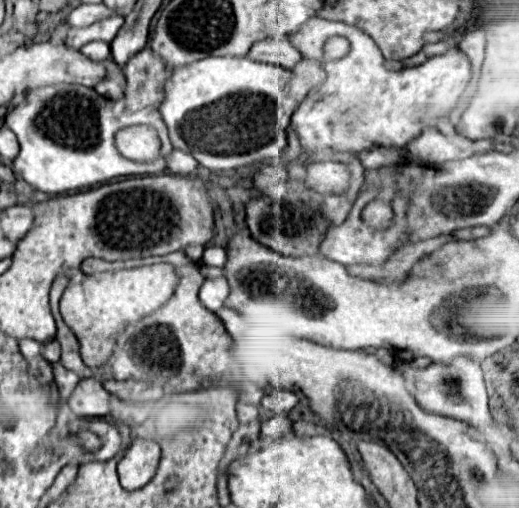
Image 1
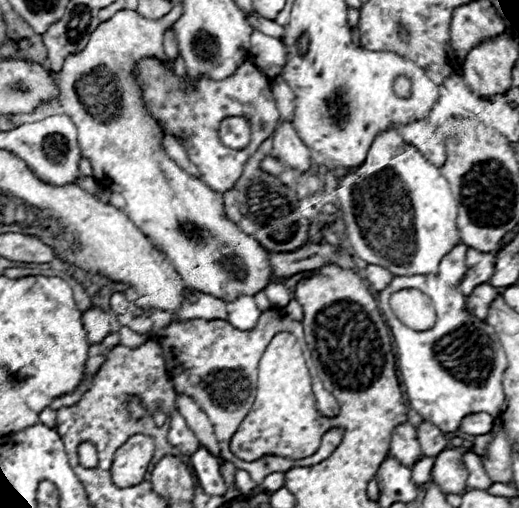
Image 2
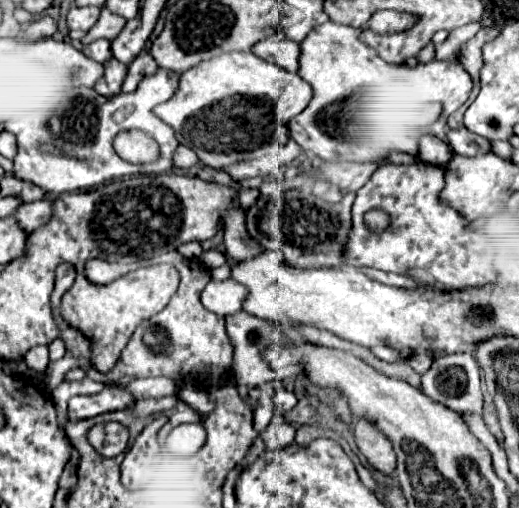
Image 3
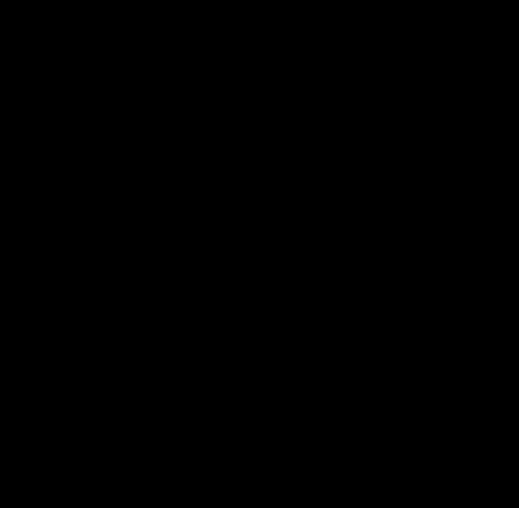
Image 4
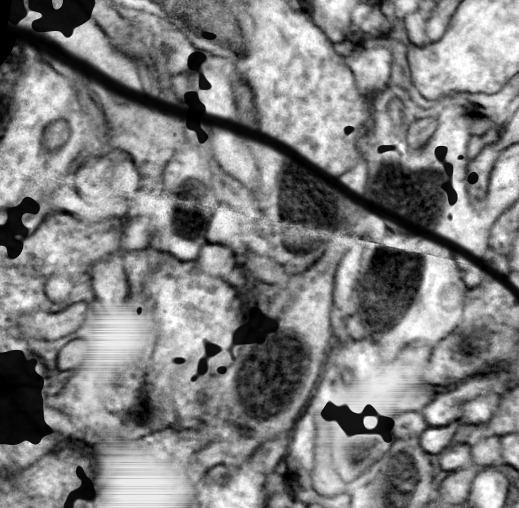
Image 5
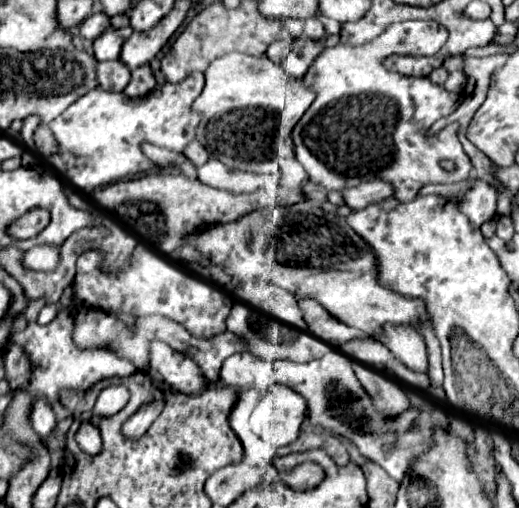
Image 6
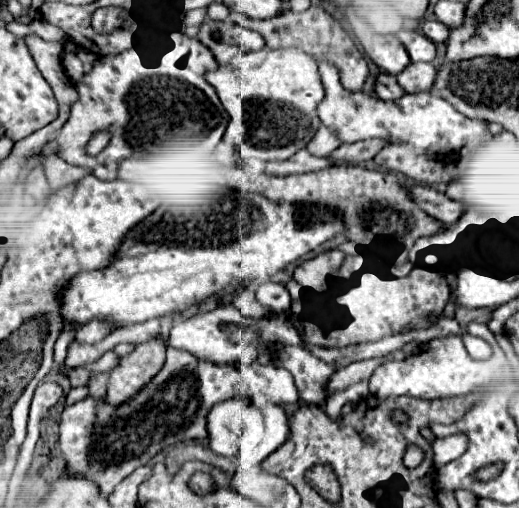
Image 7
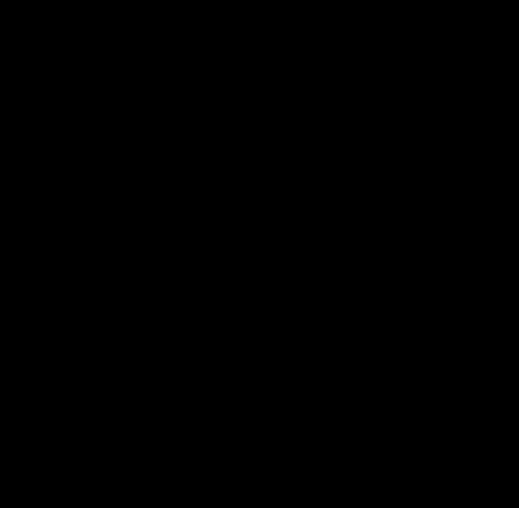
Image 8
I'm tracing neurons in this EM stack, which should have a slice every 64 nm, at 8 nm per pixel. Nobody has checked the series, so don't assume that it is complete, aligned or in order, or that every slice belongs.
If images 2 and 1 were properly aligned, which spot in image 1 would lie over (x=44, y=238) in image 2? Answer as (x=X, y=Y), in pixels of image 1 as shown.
(x=377, y=434)

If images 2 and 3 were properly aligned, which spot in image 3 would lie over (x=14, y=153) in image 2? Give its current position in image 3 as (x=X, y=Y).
(x=466, y=419)

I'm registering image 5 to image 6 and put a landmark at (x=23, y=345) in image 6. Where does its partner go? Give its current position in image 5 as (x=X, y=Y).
(x=98, y=455)

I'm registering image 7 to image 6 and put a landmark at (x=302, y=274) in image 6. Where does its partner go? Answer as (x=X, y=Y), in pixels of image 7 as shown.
(x=209, y=258)

